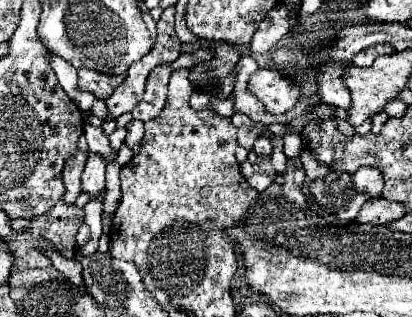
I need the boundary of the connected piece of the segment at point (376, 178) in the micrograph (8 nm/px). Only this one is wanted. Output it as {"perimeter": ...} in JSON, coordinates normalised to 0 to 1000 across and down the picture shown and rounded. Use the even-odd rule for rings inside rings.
{"perimeter":[[[876,527],[867,546],[852,552],[852,577],[857,577],[857,596],[867,609],[881,609],[881,615],[896,615],[896,621],[920,621],[925,603],[930,603],[930,565],[925,565],[925,546],[900,527]]]}

